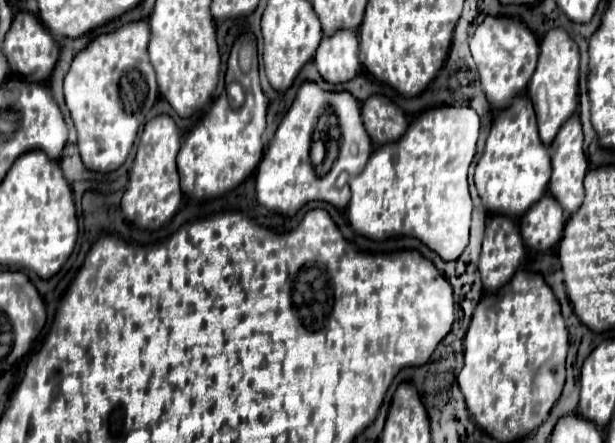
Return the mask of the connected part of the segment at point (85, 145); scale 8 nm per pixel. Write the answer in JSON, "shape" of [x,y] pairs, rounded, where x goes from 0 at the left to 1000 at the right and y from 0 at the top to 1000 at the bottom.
{"shape":[[[236,43],[203,52],[177,74],[158,79],[115,142],[102,210],[125,291],[125,327],[138,377],[187,386],[210,350],[226,282],[259,219],[252,160],[239,124],[242,52]]]}

